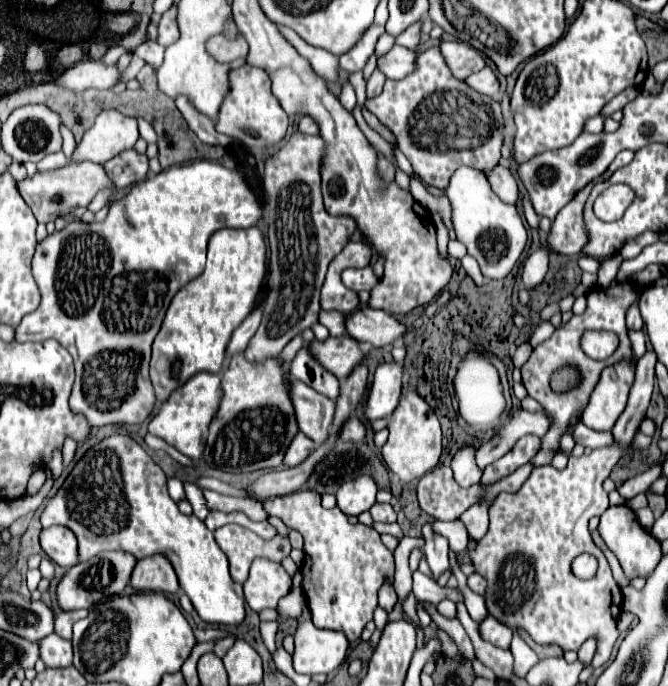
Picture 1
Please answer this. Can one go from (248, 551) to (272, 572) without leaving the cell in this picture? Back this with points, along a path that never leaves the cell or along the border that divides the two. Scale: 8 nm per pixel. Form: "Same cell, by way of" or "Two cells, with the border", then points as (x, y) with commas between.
Two cells, with the border (243, 584), (249, 577), (249, 570), (252, 566), (252, 563), (258, 557), (280, 562)

